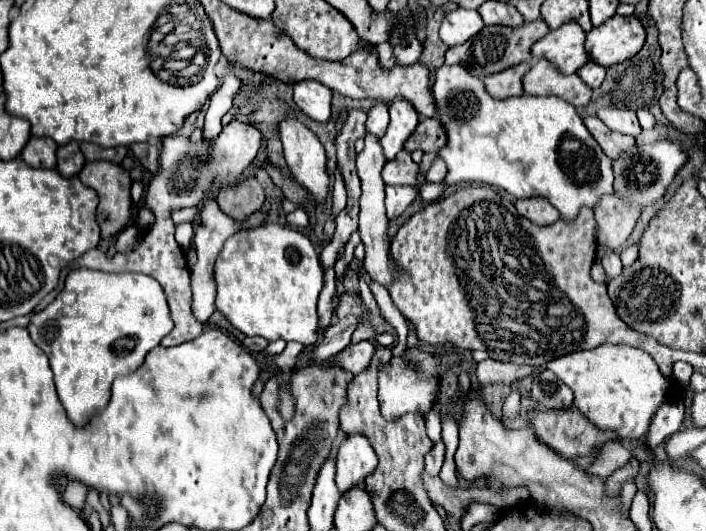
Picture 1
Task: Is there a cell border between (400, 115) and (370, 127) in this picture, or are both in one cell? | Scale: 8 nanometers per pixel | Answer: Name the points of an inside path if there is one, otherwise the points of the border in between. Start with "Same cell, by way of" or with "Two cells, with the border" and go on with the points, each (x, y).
Two cells, with the border (379, 138), (385, 135), (385, 133), (387, 132), (387, 127), (390, 123), (388, 104)

